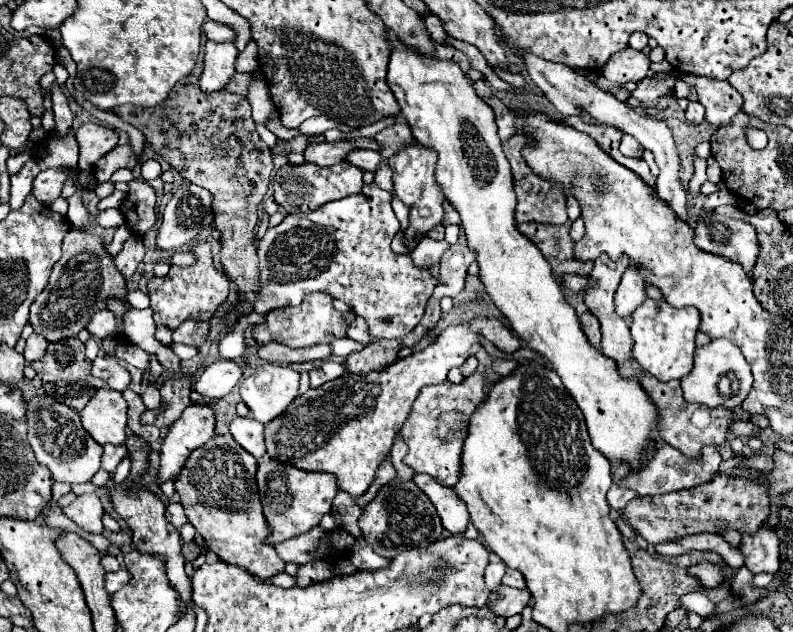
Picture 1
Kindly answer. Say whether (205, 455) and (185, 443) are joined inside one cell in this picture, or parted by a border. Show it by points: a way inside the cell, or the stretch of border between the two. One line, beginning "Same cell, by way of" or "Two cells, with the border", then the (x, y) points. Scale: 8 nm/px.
Two cells, with the border (174, 481), (181, 472), (181, 467), (184, 467), (185, 459), (196, 448), (203, 446), (215, 436)

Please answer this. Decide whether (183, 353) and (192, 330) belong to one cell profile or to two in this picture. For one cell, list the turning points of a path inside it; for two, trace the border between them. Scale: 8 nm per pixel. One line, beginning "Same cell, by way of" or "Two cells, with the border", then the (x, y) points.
Two cells, with the border (172, 341), (174, 343), (182, 343), (185, 345), (199, 347), (201, 349)

